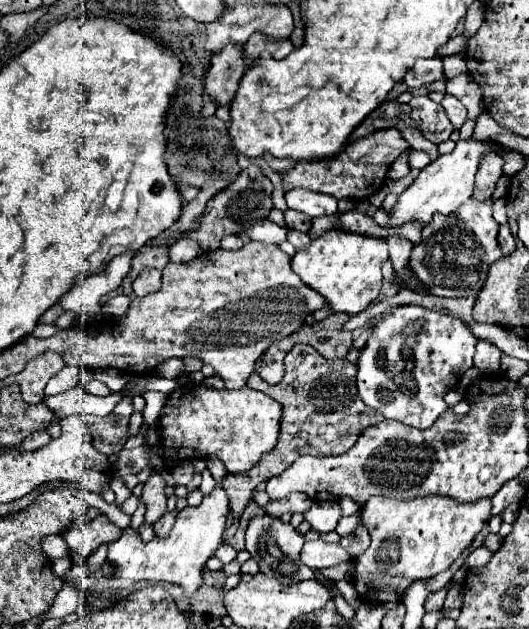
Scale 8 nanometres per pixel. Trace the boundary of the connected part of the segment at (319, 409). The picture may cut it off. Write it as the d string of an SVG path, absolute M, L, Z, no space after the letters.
M295 344L295 348L285 356L285 376L279 384L269 386L261 376L251 374L247 386L261 390L277 400L283 406L283 416L275 448L265 452L251 470L225 476L229 506L235 520L241 518L251 492L261 482L267 482L271 476L281 474L299 456L323 458L345 454L349 448L353 448L365 428L375 426L383 420L383 414L375 408L365 406L365 402L357 394L357 364L351 364L347 358L327 360L307 344Z

